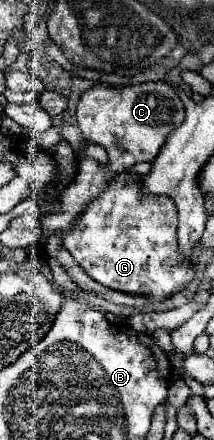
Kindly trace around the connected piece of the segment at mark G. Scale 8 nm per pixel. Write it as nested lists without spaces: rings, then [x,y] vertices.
[[[133,172],[115,174],[105,190],[77,216],[73,230],[59,232],[59,236],[63,246],[71,252],[73,260],[95,282],[121,292],[147,294],[153,300],[157,298],[161,302],[171,294],[187,288],[195,274],[191,270],[191,260],[181,260],[177,252],[177,206],[173,206],[173,200],[169,196],[145,196],[141,190],[143,176],[137,176]]]

